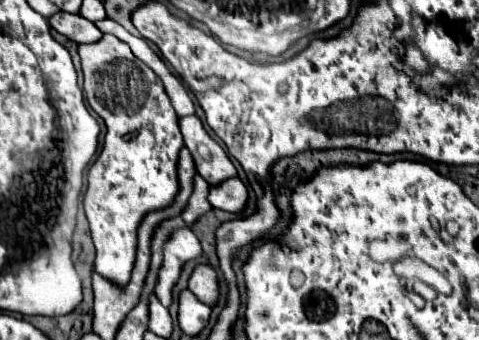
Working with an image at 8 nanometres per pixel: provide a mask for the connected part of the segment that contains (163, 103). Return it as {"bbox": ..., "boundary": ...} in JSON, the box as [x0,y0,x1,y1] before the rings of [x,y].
{"bbox":[79,35,183,285],"boundary":[[[103,35],[97,43],[79,45],[79,57],[81,57],[83,91],[85,91],[87,103],[105,121],[105,127],[107,127],[103,149],[95,159],[95,163],[89,167],[87,191],[83,197],[83,209],[91,227],[95,253],[97,253],[95,269],[105,279],[117,285],[125,285],[131,277],[131,269],[135,261],[137,227],[141,219],[149,211],[171,205],[173,197],[179,191],[177,157],[179,157],[179,149],[183,147],[183,137],[177,125],[179,117],[171,107],[169,97],[163,91],[161,79],[131,53],[127,43],[119,41],[113,35]]]}

